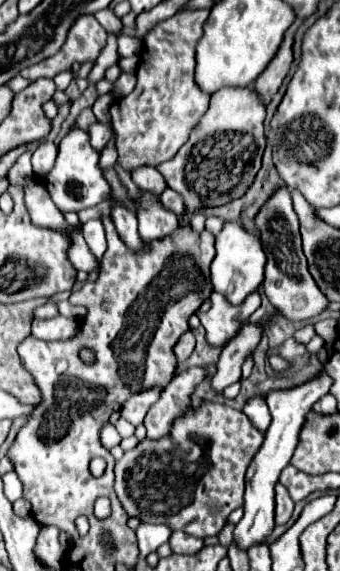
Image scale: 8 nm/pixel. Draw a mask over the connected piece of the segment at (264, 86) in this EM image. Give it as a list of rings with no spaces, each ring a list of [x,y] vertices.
[[[297,20],[293,24],[293,28],[285,34],[285,40],[277,52],[277,56],[271,60],[271,64],[265,68],[265,72],[257,78],[257,82],[253,82],[253,88],[257,90],[257,94],[261,96],[261,100],[265,104],[271,102],[271,96],[281,88],[291,64],[293,64],[293,40],[295,40],[295,32],[301,26],[303,20]]]

